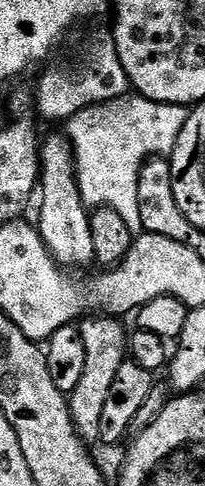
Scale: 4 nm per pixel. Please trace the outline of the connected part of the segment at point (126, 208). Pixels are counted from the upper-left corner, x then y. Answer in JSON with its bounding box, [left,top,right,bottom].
[66,93,188,232]

